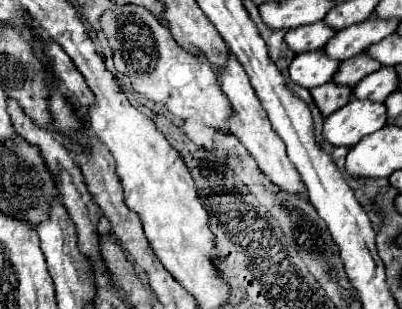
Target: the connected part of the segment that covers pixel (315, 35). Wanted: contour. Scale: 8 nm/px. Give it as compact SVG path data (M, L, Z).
M318 21L318 23L300 25L296 29L290 29L286 33L286 43L296 53L306 53L306 51L322 49L334 35L336 35L334 29L330 29L324 21Z

